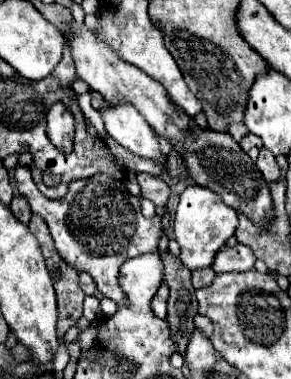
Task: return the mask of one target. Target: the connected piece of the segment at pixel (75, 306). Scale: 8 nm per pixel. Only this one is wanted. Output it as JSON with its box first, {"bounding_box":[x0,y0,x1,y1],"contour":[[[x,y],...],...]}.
{"bounding_box":[29,214,83,340],"contour":[[[37,214],[31,216],[29,220],[29,230],[35,234],[35,238],[41,244],[49,274],[53,278],[55,284],[55,292],[59,298],[59,318],[61,324],[57,324],[57,336],[59,340],[63,338],[63,334],[81,318],[81,308],[83,308],[83,290],[79,288],[79,272],[75,268],[71,268],[61,254],[55,250],[53,238],[47,230],[47,224],[43,222],[43,218],[39,218]]]}

